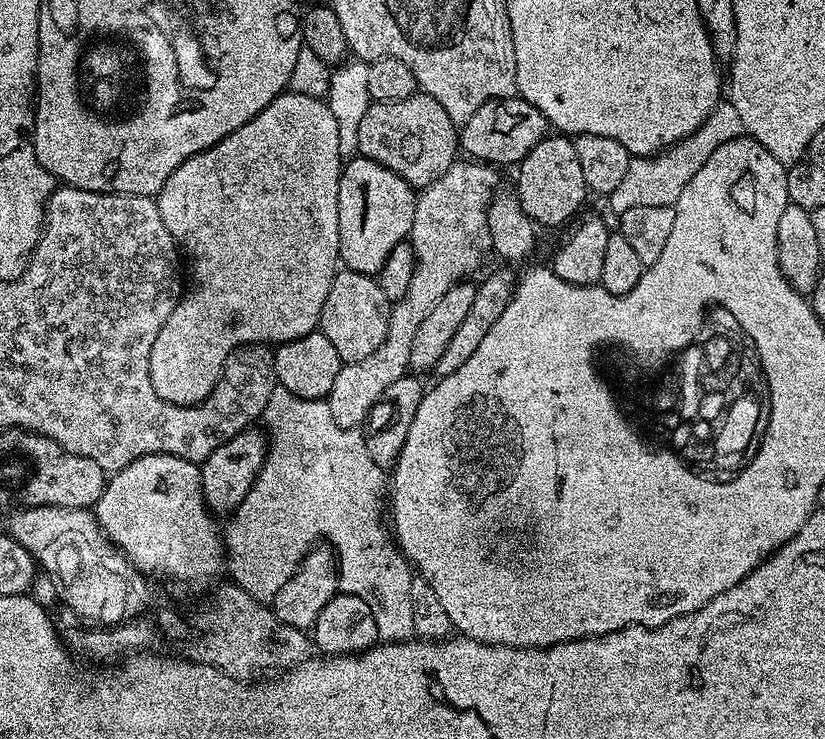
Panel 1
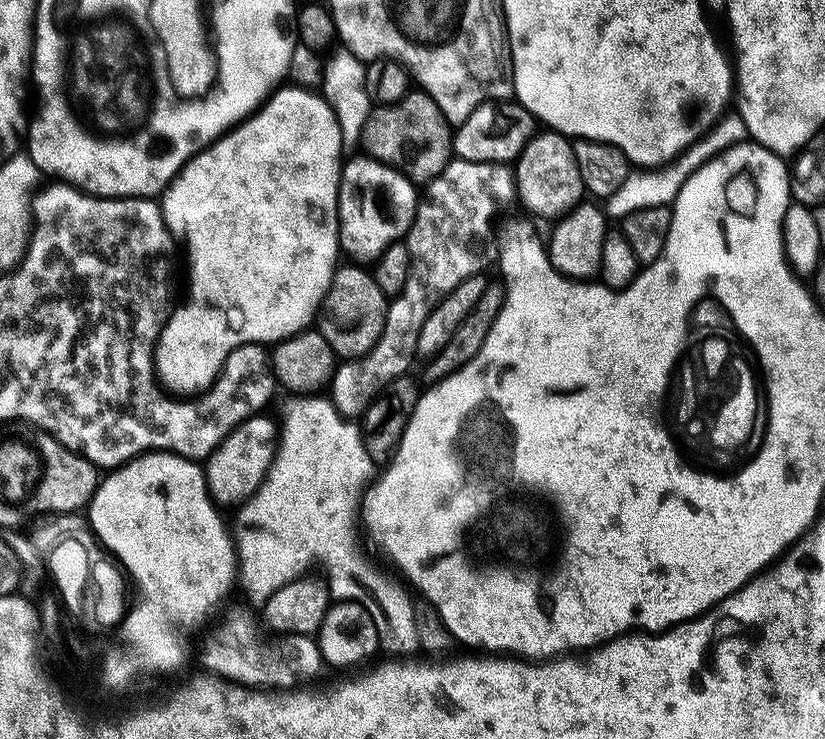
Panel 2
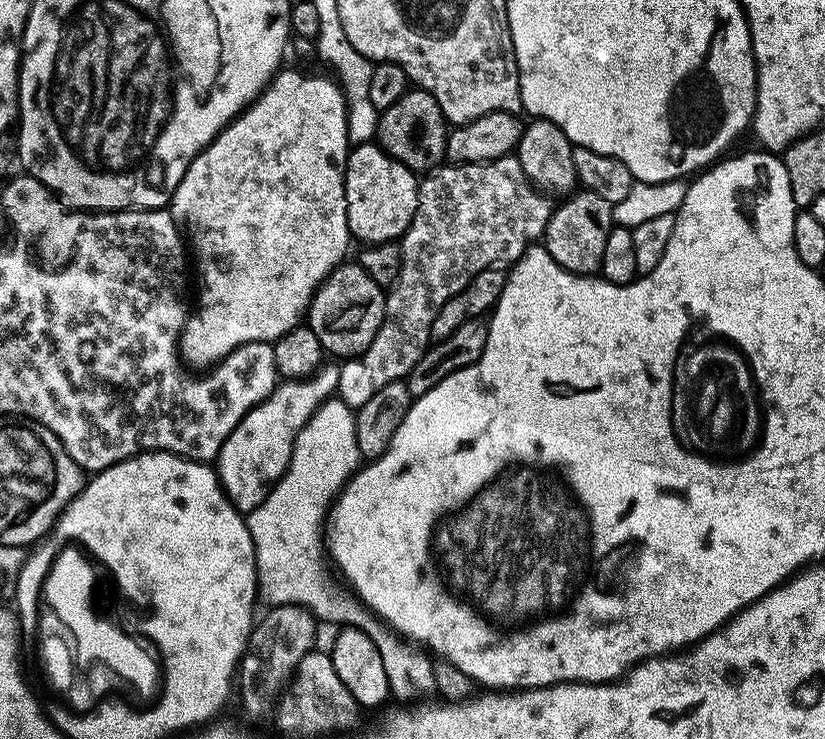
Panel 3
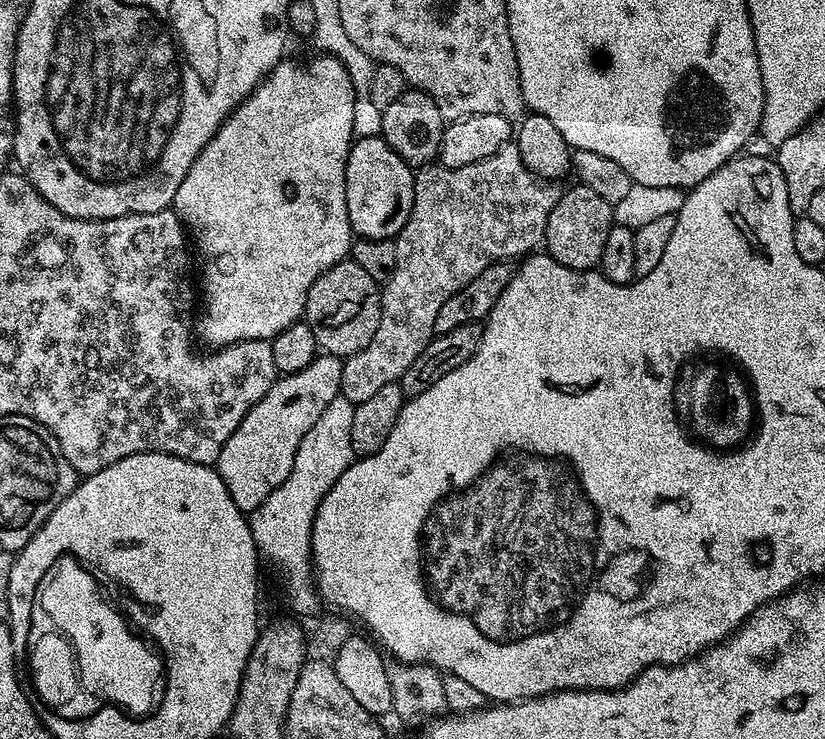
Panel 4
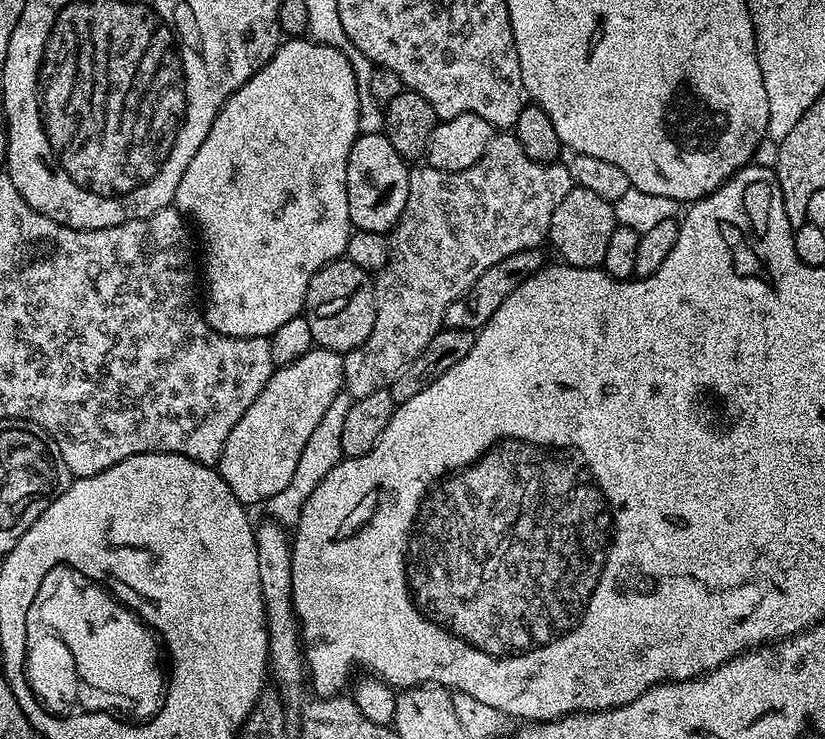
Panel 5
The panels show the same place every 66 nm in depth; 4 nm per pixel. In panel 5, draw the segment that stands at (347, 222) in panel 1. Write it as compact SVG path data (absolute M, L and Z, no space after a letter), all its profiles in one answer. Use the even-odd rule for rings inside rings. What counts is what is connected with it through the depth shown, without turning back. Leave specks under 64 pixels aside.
M383 132L357 136L346 162L346 194L353 229L391 233L408 197L409 165Z

